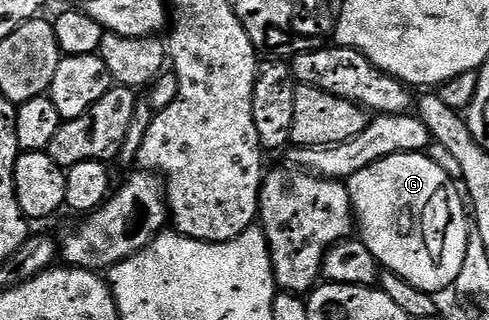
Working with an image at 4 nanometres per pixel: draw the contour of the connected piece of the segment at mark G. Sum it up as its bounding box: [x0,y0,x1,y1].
[346,152,470,294]

